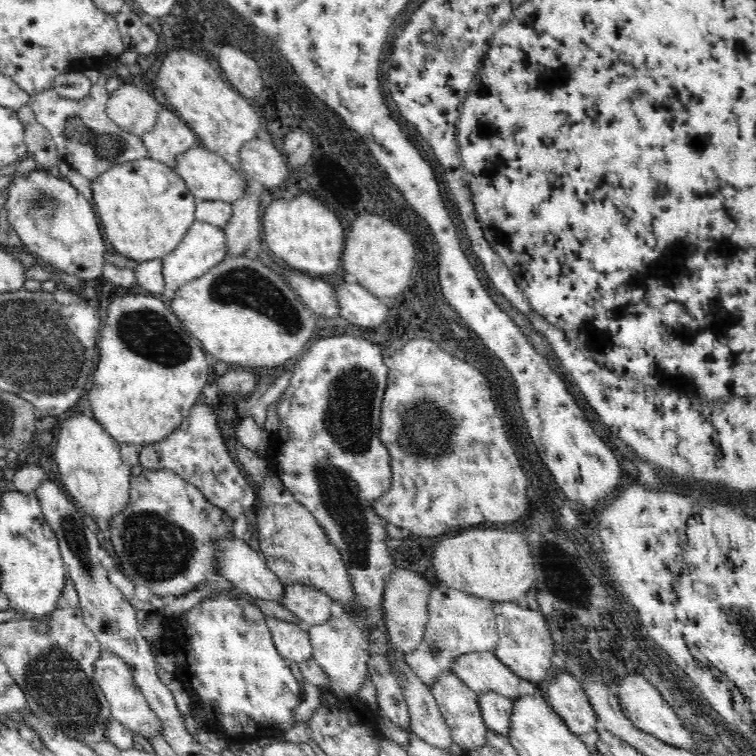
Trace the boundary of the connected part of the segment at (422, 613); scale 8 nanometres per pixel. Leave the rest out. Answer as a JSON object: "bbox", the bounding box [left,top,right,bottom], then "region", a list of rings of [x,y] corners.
{"bbox":[384,568,435,654],"region":[[[398,568],[390,576],[390,585],[384,592],[384,615],[386,615],[390,642],[405,654],[412,652],[422,640],[428,616],[429,596],[435,587],[428,578],[406,568]]]}

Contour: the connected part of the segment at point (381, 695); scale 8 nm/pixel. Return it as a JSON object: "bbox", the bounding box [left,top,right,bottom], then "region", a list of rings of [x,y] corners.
{"bbox":[367,642,410,726],"region":[[[388,642],[374,644],[371,658],[368,660],[367,672],[370,673],[376,689],[378,716],[389,718],[397,726],[410,725],[406,701],[394,677],[389,673],[385,661],[385,646]]]}

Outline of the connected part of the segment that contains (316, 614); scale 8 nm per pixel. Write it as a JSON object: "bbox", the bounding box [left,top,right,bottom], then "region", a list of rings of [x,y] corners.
{"bbox":[285,581,337,626],"region":[[[295,581],[285,587],[286,608],[309,626],[324,624],[337,612],[336,599],[322,589]]]}

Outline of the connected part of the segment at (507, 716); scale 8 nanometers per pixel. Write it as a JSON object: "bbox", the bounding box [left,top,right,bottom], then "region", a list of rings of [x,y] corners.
{"bbox":[479,692,514,737],"region":[[[494,692],[479,693],[479,701],[484,723],[489,730],[508,737],[512,728],[514,703]]]}

